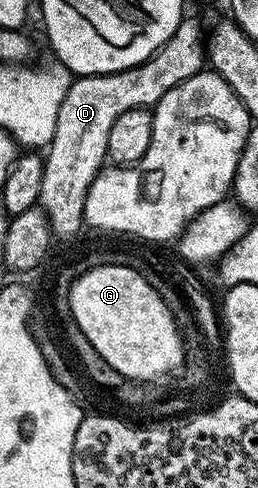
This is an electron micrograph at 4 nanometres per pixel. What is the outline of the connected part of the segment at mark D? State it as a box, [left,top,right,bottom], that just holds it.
[39,18,205,241]

